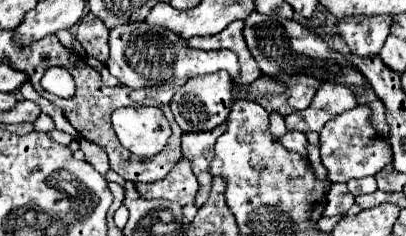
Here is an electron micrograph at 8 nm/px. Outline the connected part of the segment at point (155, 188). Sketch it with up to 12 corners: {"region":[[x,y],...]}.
{"region":[[188,159],[154,183],[134,183],[144,199],[192,203],[198,191]]}

